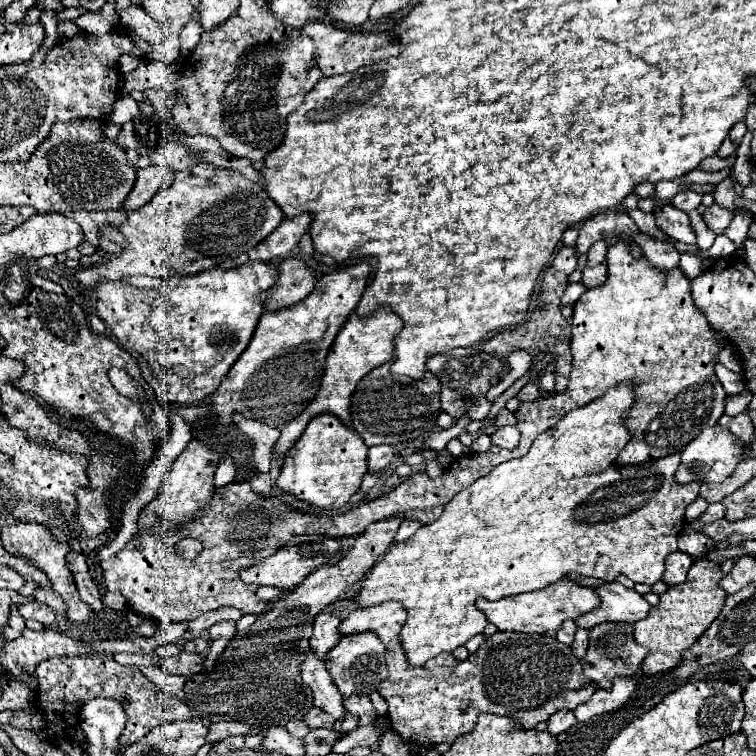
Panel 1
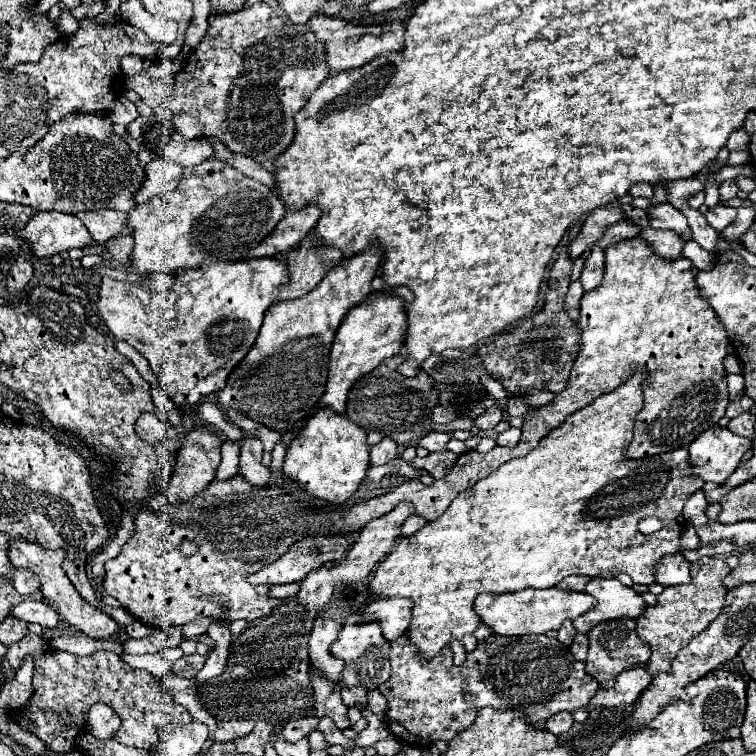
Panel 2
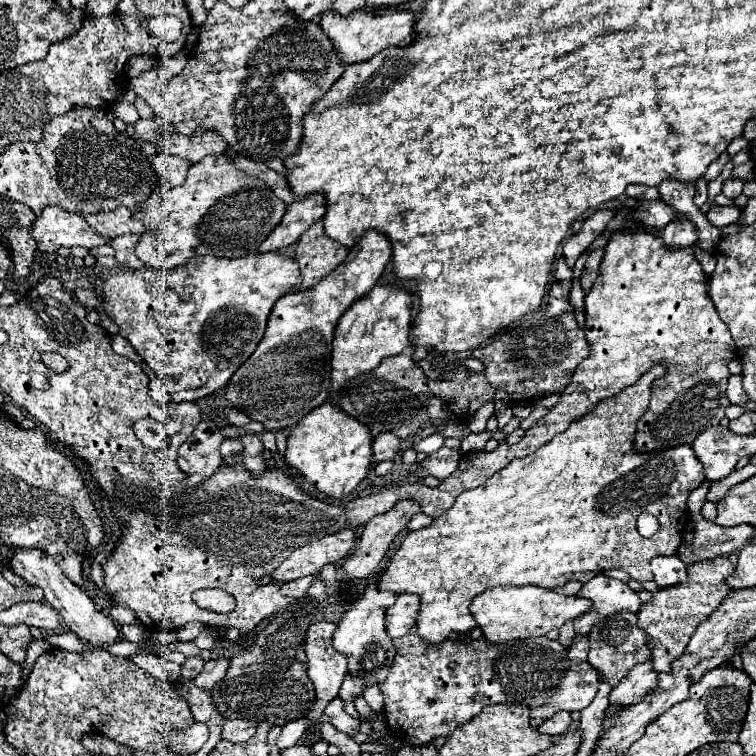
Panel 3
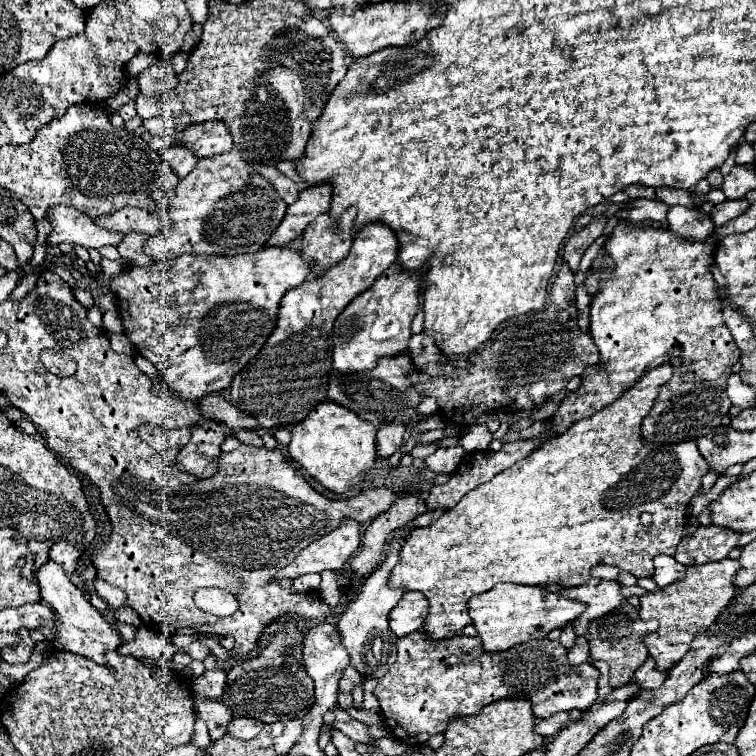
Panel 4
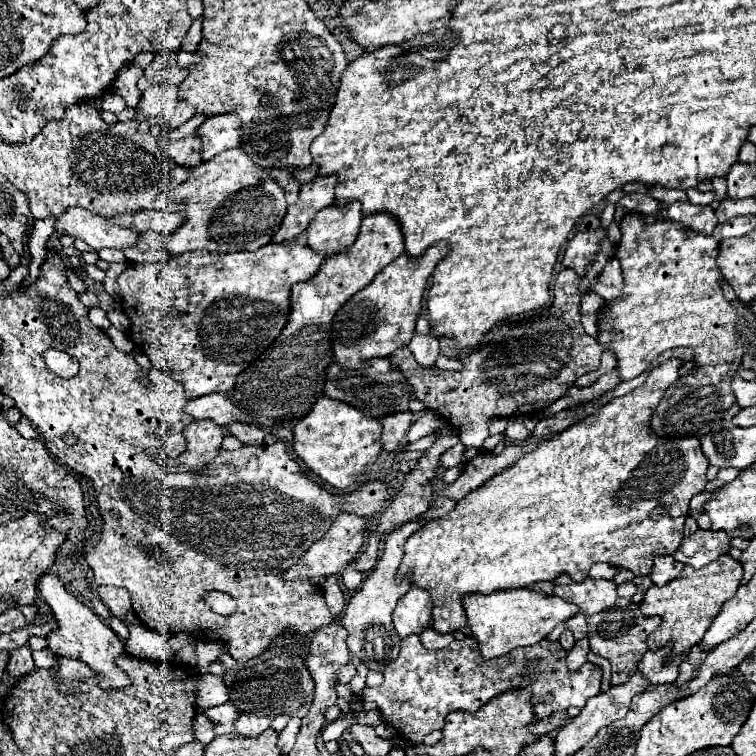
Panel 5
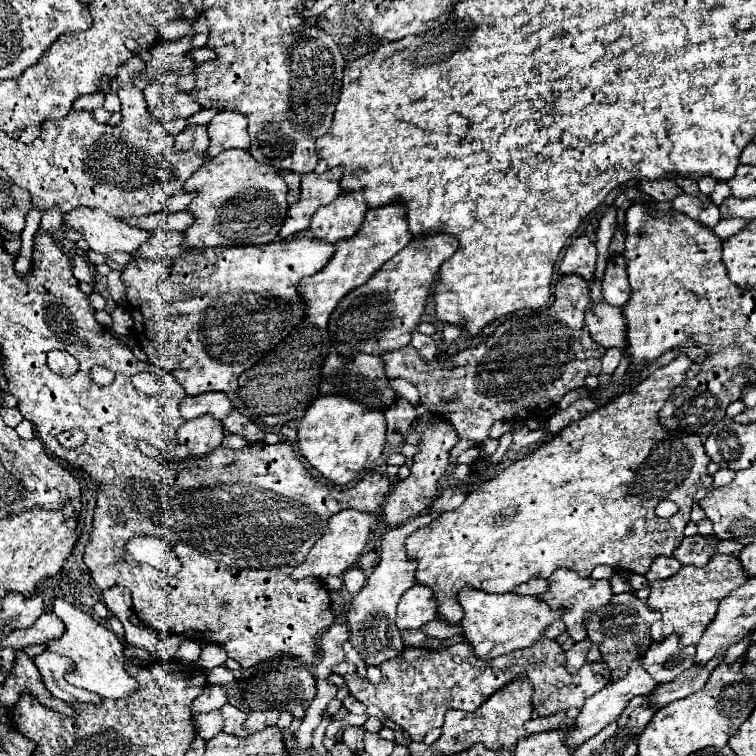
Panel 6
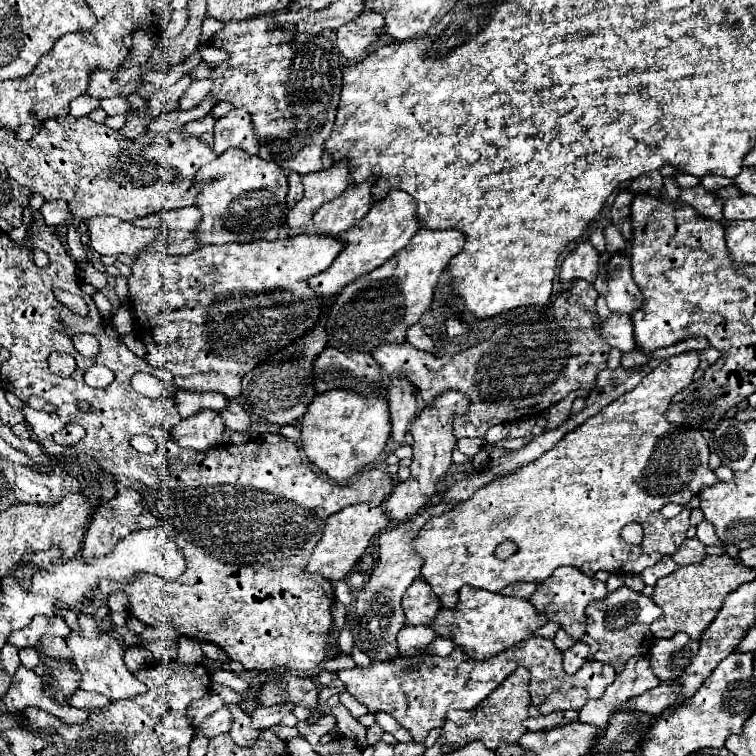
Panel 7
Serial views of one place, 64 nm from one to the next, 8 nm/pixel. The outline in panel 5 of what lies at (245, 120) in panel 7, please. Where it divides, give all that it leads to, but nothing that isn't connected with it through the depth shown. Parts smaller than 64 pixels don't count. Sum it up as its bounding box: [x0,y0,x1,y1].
[196,114,242,160]

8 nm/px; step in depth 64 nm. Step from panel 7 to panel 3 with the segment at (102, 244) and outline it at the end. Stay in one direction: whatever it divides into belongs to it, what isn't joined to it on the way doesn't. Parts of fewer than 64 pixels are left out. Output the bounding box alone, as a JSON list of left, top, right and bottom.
[32,208,110,252]

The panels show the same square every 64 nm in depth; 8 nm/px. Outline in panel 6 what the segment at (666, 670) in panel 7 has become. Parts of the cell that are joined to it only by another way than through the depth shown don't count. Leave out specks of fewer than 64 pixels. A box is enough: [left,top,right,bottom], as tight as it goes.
[642,634,696,684]

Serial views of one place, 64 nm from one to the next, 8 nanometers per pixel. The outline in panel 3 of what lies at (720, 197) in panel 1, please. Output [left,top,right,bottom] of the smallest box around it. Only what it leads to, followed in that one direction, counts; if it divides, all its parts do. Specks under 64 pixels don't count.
[722,176,746,200]

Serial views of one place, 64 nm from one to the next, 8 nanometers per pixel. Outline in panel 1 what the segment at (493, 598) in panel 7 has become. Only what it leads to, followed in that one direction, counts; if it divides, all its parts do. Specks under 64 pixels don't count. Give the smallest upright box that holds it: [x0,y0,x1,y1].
[476,578,600,634]

